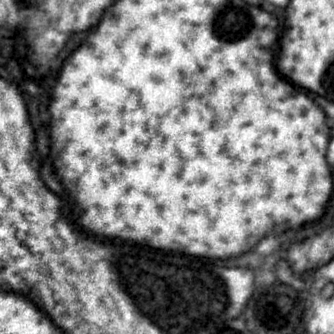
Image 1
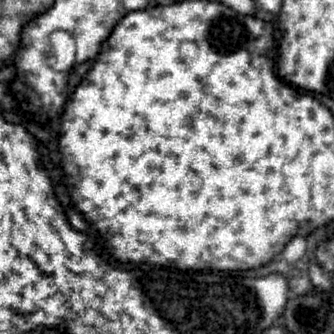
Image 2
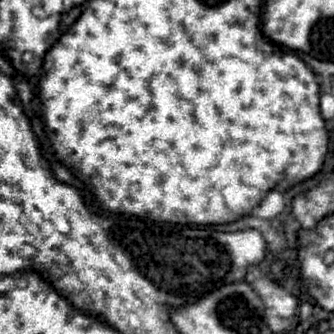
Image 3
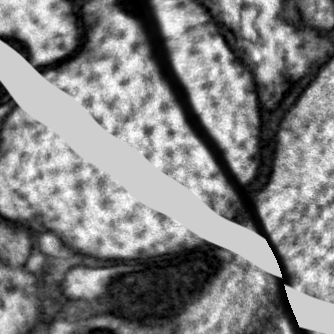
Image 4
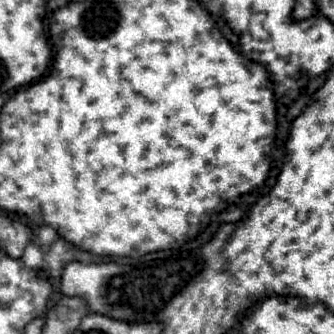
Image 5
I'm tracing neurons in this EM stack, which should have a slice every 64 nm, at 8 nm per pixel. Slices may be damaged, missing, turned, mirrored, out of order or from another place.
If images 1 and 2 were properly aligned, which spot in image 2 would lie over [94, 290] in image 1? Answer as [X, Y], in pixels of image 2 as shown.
[129, 320]

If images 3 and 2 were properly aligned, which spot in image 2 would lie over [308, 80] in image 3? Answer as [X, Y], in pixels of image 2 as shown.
[326, 120]

